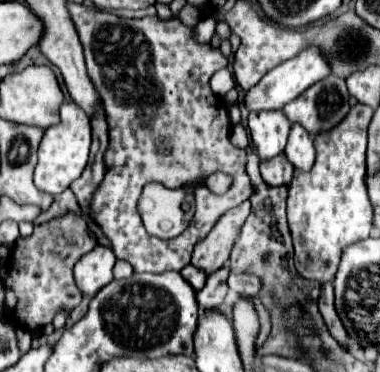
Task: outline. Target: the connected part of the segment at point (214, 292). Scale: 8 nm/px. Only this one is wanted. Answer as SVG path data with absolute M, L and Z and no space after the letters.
M225 265L217 271L213 271L209 277L207 277L207 283L201 291L197 291L197 303L201 309L217 309L225 295L227 295L227 277L229 277L231 269Z

